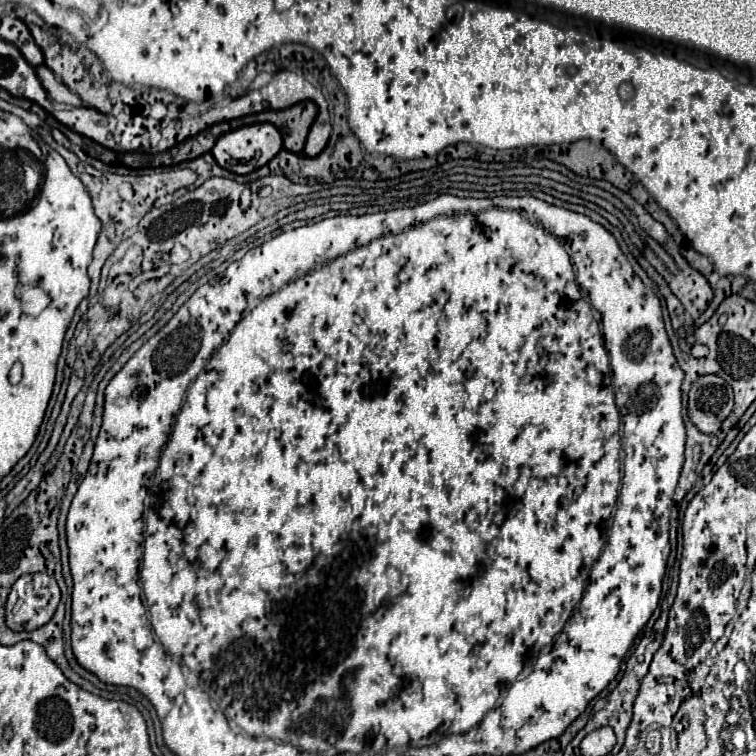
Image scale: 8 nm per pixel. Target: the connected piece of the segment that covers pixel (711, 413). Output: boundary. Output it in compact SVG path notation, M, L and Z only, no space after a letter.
M717 375L699 377L689 391L689 419L701 431L715 435L733 409L733 389Z

